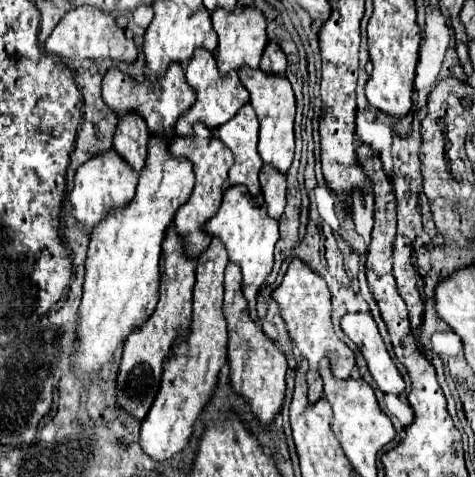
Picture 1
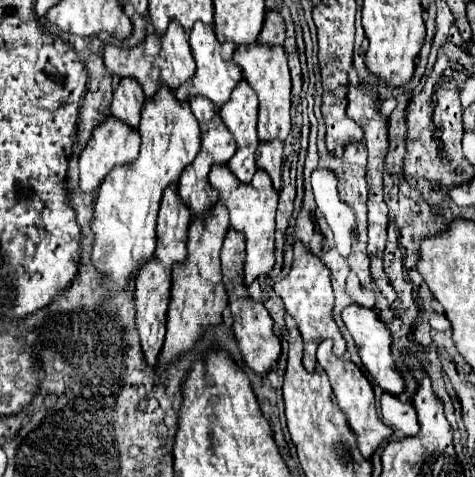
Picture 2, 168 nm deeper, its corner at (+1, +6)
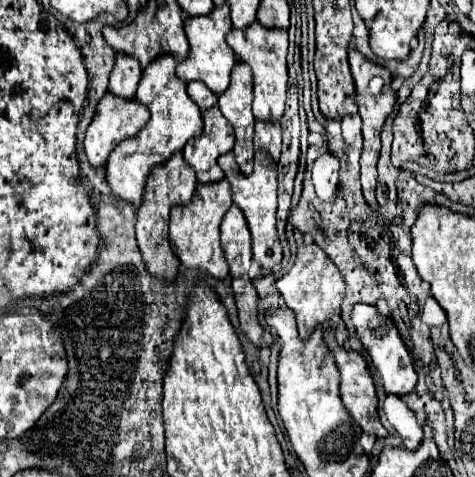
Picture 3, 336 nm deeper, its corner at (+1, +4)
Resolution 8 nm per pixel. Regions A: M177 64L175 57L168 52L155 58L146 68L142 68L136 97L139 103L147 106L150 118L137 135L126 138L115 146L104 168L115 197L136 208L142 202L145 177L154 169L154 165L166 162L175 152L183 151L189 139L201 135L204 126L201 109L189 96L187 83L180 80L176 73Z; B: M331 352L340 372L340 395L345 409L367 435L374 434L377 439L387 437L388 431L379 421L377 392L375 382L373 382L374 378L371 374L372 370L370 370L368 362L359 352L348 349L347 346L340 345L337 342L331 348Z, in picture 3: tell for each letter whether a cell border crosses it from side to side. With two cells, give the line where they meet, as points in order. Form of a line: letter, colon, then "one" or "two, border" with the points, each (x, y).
A: one
B: one

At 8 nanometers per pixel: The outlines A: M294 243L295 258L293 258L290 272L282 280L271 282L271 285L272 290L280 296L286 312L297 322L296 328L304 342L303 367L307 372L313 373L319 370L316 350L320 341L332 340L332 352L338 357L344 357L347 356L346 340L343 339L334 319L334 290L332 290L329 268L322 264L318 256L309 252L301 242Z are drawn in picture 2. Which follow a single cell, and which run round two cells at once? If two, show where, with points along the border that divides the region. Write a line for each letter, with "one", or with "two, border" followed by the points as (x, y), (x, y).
A: one

